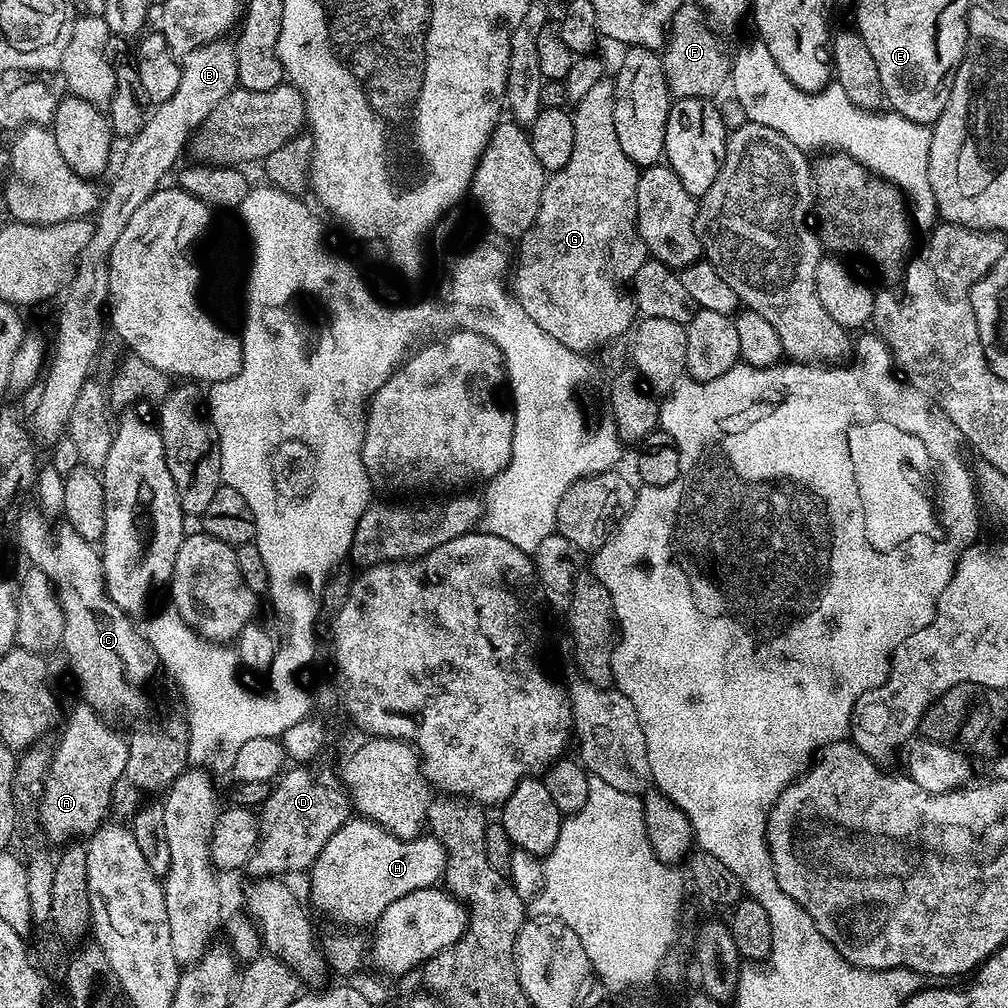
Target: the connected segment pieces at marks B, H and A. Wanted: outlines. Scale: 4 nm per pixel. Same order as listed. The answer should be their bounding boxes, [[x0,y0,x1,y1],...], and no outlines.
[[30,38,238,446],[311,818,447,930],[38,707,128,840]]

